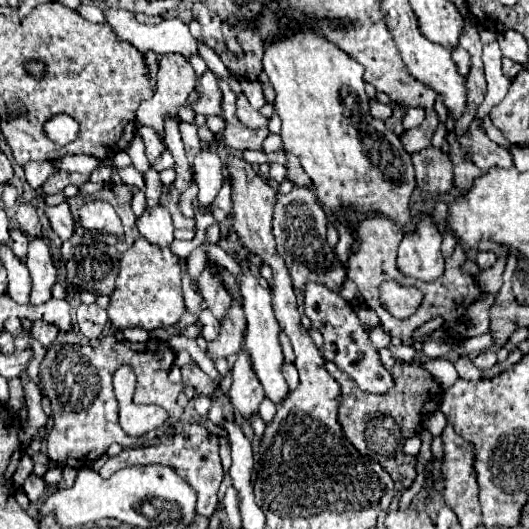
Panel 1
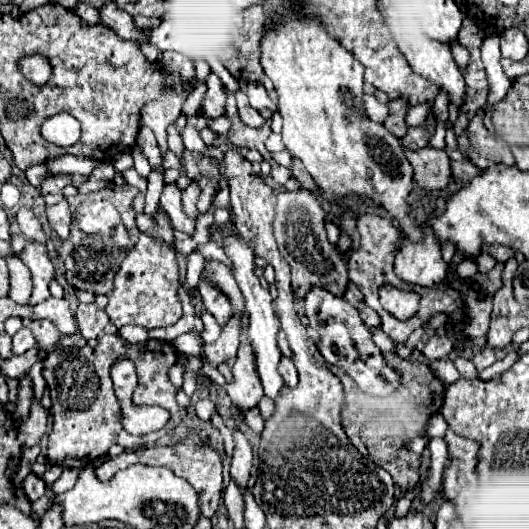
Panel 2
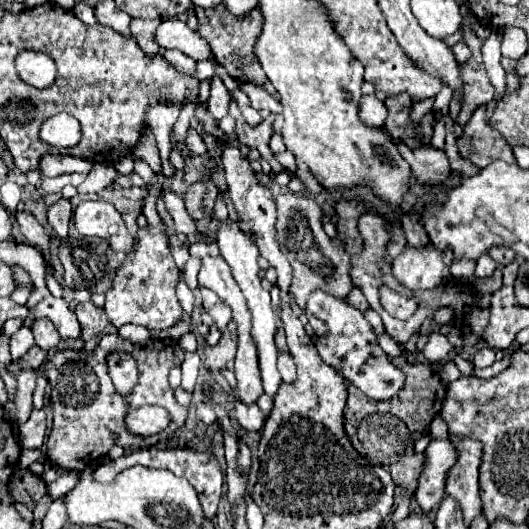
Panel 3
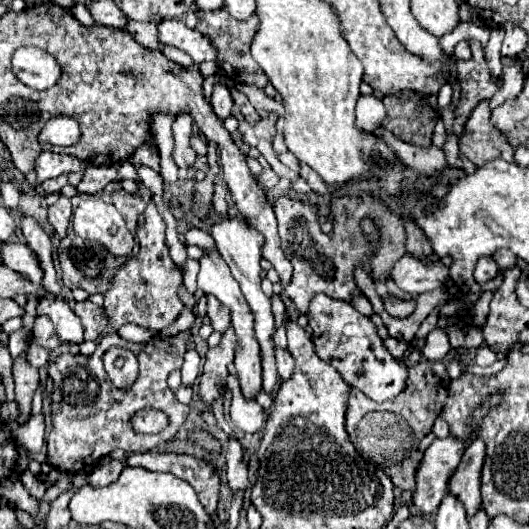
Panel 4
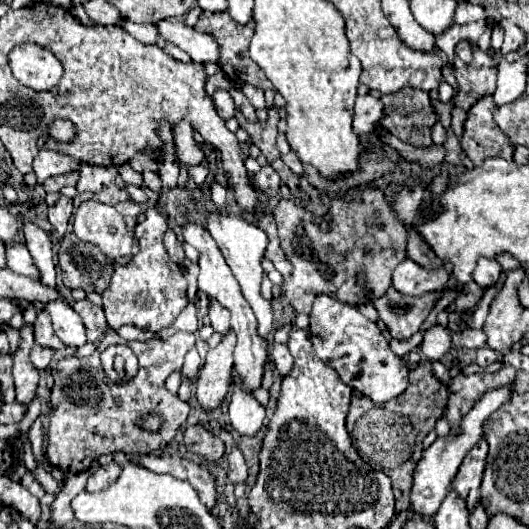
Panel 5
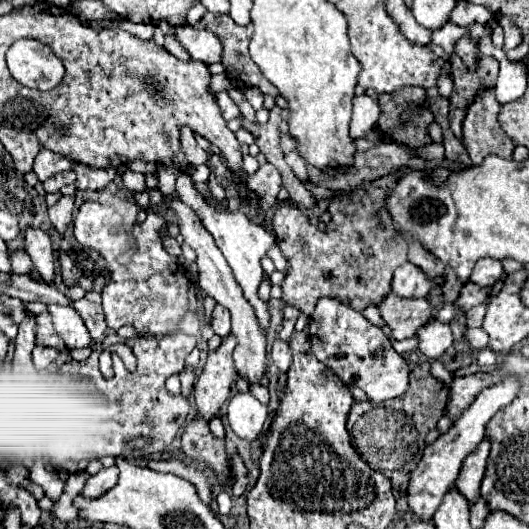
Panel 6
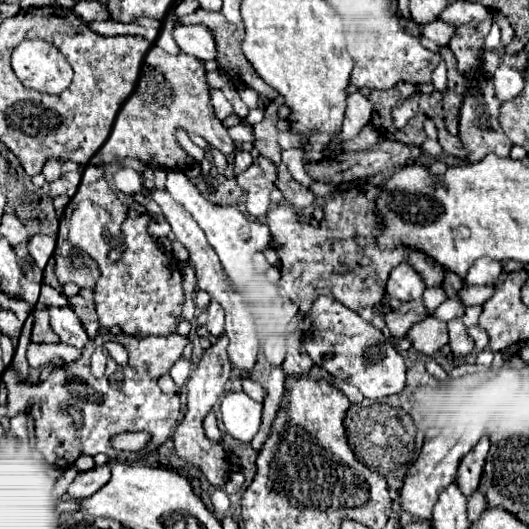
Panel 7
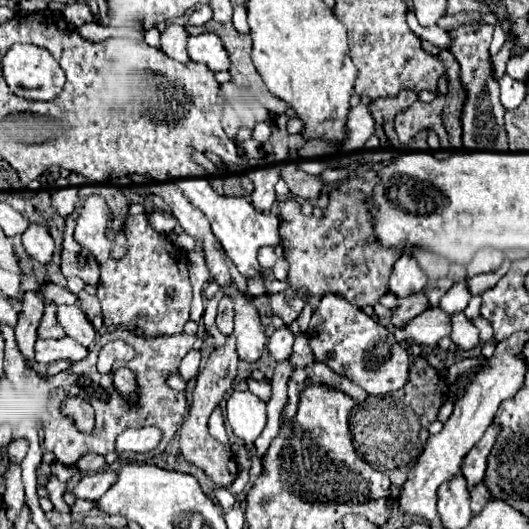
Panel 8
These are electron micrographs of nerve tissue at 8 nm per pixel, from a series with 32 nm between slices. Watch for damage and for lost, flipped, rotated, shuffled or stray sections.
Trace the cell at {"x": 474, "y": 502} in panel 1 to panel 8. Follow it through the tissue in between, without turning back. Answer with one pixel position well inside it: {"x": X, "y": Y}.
{"x": 476, "y": 464}

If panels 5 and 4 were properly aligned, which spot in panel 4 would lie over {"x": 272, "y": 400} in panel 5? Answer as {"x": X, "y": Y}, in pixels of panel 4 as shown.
{"x": 272, "y": 400}

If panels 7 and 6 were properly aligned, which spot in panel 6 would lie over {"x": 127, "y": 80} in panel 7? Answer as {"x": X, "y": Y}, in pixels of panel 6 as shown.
{"x": 117, "y": 76}

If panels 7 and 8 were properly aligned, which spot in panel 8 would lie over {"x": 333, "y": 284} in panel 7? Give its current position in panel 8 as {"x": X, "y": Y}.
{"x": 338, "y": 278}

